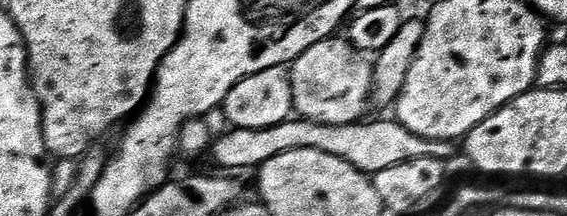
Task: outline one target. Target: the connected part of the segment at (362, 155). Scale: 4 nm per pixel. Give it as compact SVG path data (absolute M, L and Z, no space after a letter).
M289 119L265 129L229 128L227 132L221 137L219 134L213 140L210 150L210 157L213 157L224 168L221 169L224 171L236 171L232 169L256 171L261 165L274 159L274 155L282 155L286 151L313 149L314 151L326 151L326 155L334 155L350 163L350 167L354 167L359 173L375 175L378 171L398 167L398 163L410 163L410 159L438 159L448 163L451 162L450 159L457 149L457 146L450 141L426 139L414 135L414 131L410 131L401 121L395 119L389 119L389 121L368 119L355 121L349 125Z

